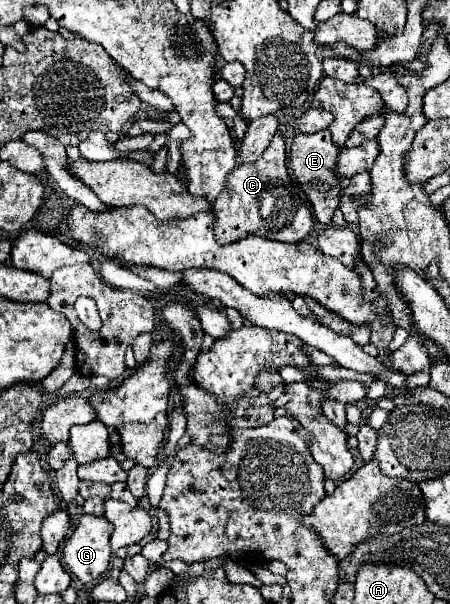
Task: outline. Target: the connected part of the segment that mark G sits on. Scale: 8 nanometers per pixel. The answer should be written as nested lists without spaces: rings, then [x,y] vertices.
[[[81,516],[63,548],[63,562],[83,584],[101,578],[111,562],[109,524],[101,516]]]

